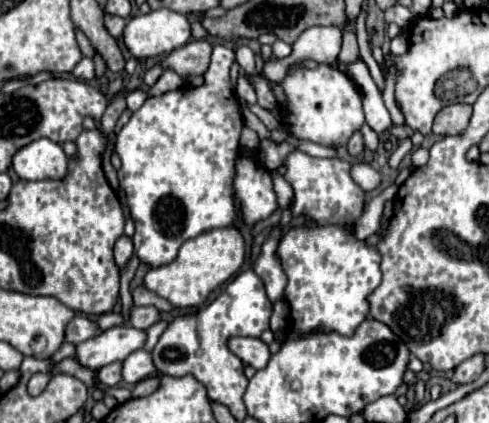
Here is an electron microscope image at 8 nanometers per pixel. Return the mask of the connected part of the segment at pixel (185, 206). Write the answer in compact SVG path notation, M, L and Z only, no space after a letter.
M214 45L210 67L200 87L182 85L176 91L148 97L146 103L132 113L130 121L118 133L116 153L122 159L118 179L126 193L130 215L136 225L136 233L132 237L134 251L136 257L150 267L160 267L174 261L180 245L186 239L192 239L202 231L232 225L238 219L234 207L234 177L240 151L238 139L244 121L240 115L238 98L230 87L230 69L234 61L234 51L224 45Z

